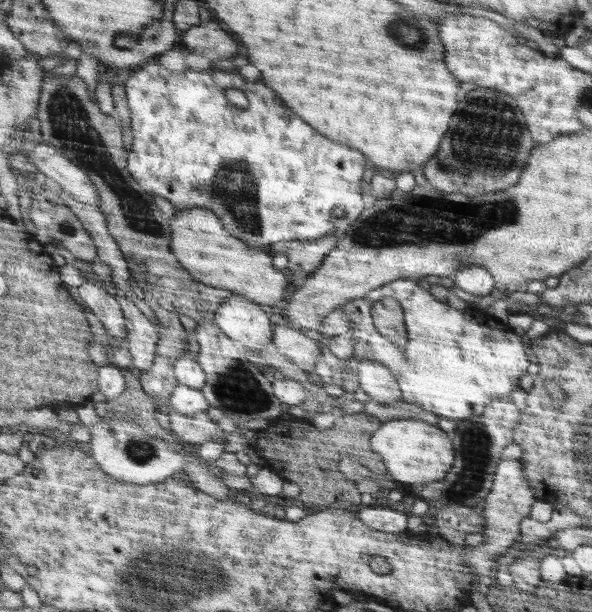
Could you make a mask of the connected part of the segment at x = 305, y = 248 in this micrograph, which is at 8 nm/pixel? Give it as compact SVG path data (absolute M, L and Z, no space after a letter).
M330 234L318 240L278 242L269 247L270 251L275 254L284 253L287 255L286 271L290 272L290 281L296 287L320 267L328 252L338 245L339 238L336 234Z

